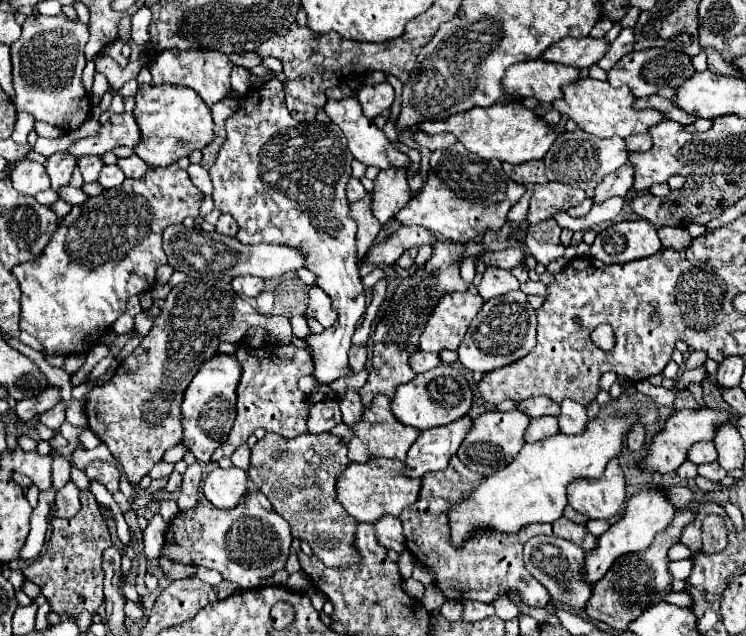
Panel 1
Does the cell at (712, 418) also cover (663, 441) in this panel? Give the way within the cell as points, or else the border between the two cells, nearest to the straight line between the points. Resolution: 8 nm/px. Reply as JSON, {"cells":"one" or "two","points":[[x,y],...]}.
{"cells":"one","points":[[689,432]]}

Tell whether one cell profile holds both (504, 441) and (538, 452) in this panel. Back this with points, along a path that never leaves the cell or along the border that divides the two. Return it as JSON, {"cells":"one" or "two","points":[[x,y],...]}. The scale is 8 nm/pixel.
{"cells":"two","points":[[484,476],[492,475],[495,471],[500,471],[502,468],[507,467],[507,465],[521,452],[521,449],[523,448],[524,444]]}

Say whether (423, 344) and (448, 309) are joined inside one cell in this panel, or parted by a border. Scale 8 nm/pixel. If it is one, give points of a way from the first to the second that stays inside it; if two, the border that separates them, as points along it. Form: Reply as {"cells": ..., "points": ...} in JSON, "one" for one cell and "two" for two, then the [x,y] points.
{"cells":"one","points":[[437,324]]}

